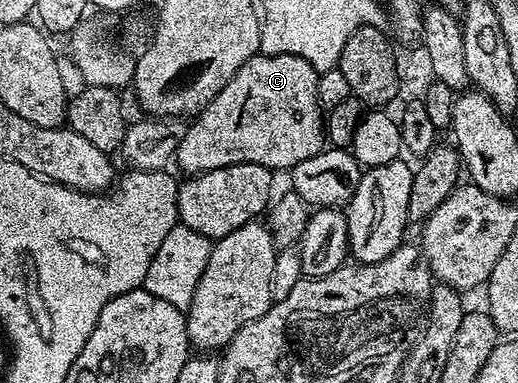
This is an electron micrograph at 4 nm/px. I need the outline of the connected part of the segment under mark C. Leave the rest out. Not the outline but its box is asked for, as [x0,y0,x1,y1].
[175,53,327,176]

